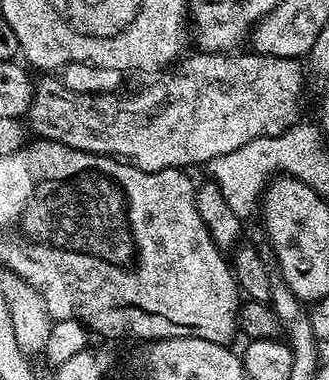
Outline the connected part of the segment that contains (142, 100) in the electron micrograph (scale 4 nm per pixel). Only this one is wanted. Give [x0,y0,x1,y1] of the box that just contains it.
[27,52,306,172]

